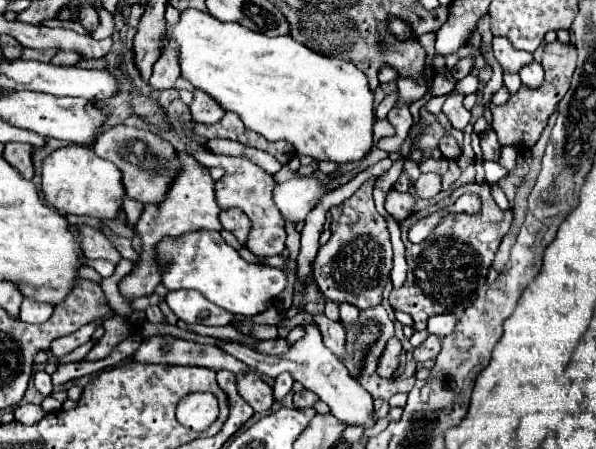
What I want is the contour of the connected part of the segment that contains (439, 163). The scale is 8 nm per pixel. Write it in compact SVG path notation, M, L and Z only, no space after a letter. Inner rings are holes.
M428 158L422 165L419 166L421 173L438 173L438 175L444 175L448 171L448 159L432 159Z

